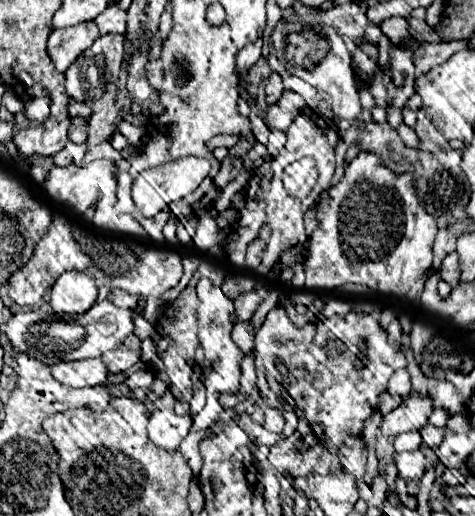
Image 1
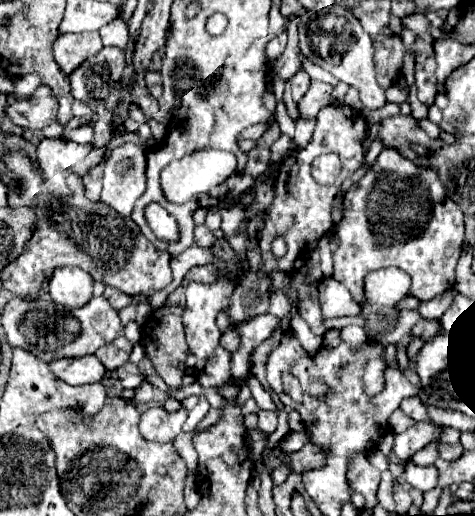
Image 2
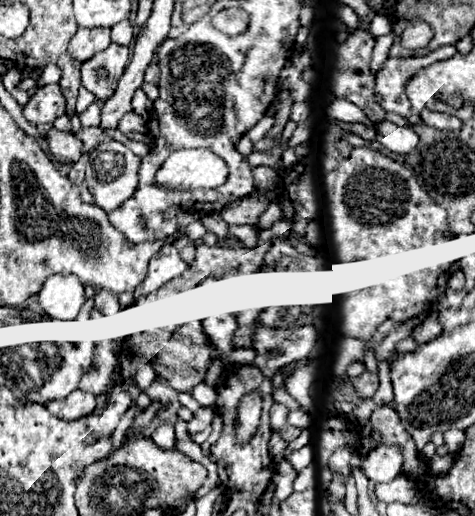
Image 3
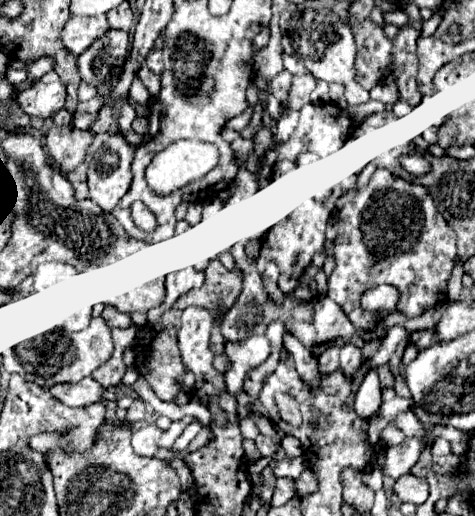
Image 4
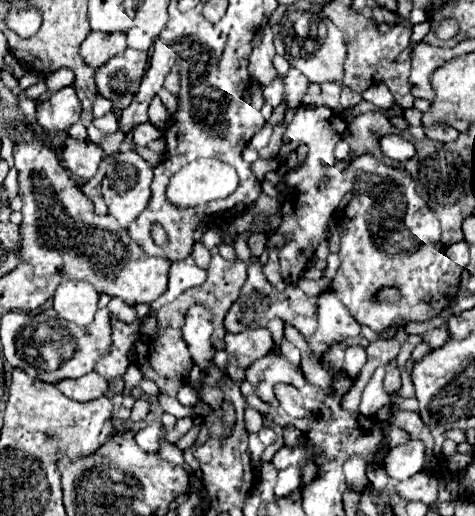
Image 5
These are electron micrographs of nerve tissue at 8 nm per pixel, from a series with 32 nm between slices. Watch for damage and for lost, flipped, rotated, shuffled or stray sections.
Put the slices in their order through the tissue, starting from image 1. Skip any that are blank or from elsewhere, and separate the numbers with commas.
1, 2, 4, 5, 3

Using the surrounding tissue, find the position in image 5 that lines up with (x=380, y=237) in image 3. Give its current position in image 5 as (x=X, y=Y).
(x=403, y=265)

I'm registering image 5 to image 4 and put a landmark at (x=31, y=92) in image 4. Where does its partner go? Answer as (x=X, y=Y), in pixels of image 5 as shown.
(x=46, y=105)

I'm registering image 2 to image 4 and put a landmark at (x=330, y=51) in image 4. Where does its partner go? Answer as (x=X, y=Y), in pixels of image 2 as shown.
(x=346, y=53)

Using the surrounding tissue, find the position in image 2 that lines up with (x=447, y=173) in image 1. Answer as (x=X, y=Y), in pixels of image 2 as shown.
(x=474, y=165)

